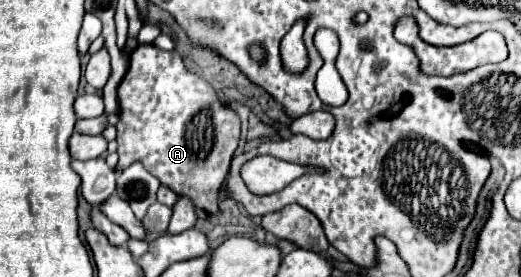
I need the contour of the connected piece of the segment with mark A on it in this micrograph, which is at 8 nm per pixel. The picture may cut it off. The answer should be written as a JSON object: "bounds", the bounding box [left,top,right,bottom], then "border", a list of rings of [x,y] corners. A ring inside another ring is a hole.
{"bounds":[118,45,240,215],"border":[[[142,45],[132,51],[130,69],[118,93],[118,171],[130,167],[132,161],[142,161],[162,185],[176,191],[176,195],[194,199],[194,205],[214,215],[218,209],[218,191],[240,141],[238,113],[220,101],[206,79],[186,69],[178,51],[164,51],[152,45]],[[210,127],[214,131],[212,143]]]}

